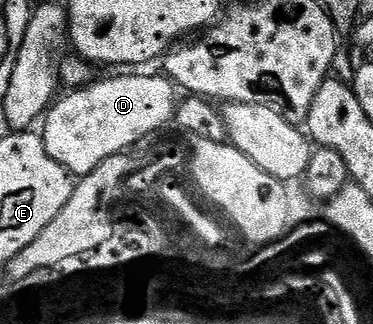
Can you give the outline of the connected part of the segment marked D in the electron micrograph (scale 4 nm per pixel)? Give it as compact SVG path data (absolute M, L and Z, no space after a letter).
M112 76L109 80L97 79L82 88L69 91L69 96L61 95L42 120L46 154L50 154L50 158L54 158L54 162L58 162L73 177L83 178L99 164L106 162L106 158L135 149L152 133L161 131L167 125L164 124L167 120L169 123L173 119L178 92L171 80L160 76Z

